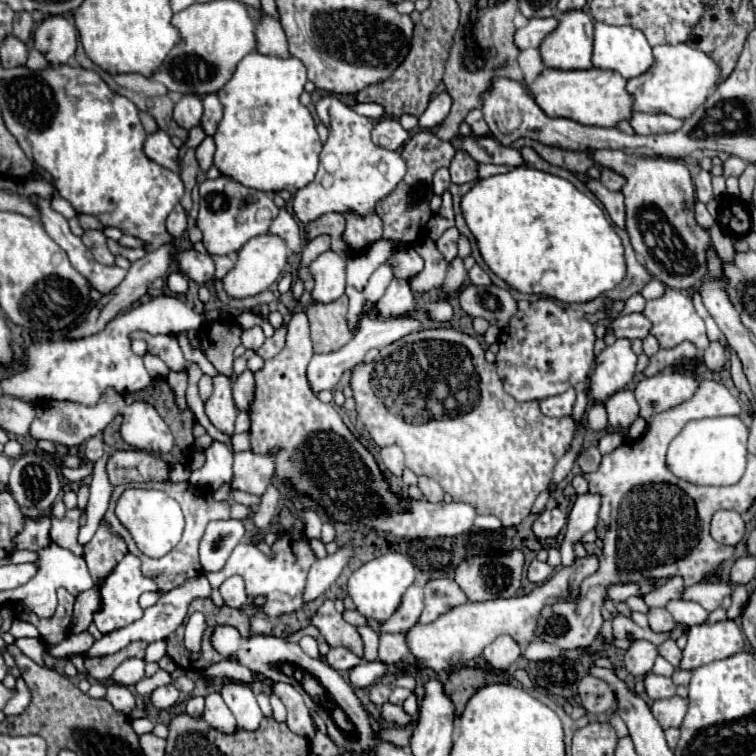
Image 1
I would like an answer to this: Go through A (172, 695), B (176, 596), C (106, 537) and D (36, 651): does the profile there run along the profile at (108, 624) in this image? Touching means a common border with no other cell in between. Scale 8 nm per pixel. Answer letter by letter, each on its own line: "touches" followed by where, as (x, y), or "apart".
A: apart
B: touches (125, 626)
C: touches (113, 569)
D: apart

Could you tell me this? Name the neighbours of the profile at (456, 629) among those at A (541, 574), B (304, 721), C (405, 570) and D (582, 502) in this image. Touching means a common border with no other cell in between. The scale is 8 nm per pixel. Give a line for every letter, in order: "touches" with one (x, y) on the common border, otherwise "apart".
A: touches (548, 578)
B: apart
C: apart
D: touches (570, 564)

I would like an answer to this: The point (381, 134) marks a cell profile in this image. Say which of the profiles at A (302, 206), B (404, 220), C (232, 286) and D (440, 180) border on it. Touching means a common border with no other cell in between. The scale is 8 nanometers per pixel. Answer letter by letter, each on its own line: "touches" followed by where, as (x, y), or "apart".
A: touches (378, 144)
B: touches (406, 142)
C: apart
D: apart

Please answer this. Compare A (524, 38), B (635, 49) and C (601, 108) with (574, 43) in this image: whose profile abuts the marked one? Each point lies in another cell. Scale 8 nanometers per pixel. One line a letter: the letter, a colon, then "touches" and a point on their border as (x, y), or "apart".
A: touches (550, 32)
B: touches (592, 43)
C: touches (569, 70)

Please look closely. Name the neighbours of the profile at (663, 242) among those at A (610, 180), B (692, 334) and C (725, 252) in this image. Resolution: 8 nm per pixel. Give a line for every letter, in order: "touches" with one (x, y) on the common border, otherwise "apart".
A: touches (618, 173)
B: touches (677, 289)
C: touches (710, 237)

